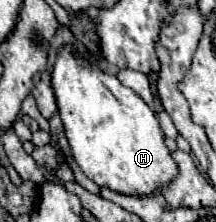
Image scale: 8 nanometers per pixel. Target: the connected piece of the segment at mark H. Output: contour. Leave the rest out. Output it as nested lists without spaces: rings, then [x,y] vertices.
[[[71,43],[63,45],[55,57],[51,87],[71,155],[91,181],[113,187],[113,191],[141,195],[141,191],[161,189],[177,175],[177,163],[163,143],[163,131],[151,107],[133,89],[121,85],[115,75],[77,57]]]

